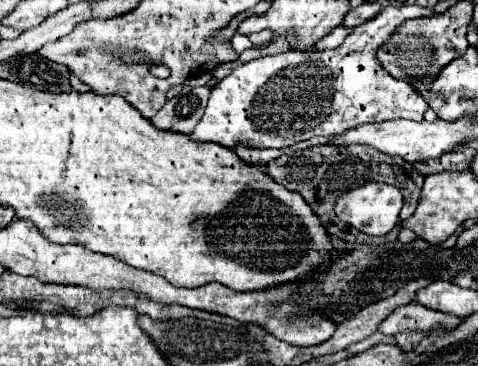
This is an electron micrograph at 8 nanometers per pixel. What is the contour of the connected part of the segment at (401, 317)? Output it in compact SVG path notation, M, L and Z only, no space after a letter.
M405 304L405 306L399 306L389 318L381 322L379 332L395 336L399 332L413 332L413 330L419 330L419 332L429 332L435 328L453 330L459 324L461 320L453 314L435 312L421 304Z

